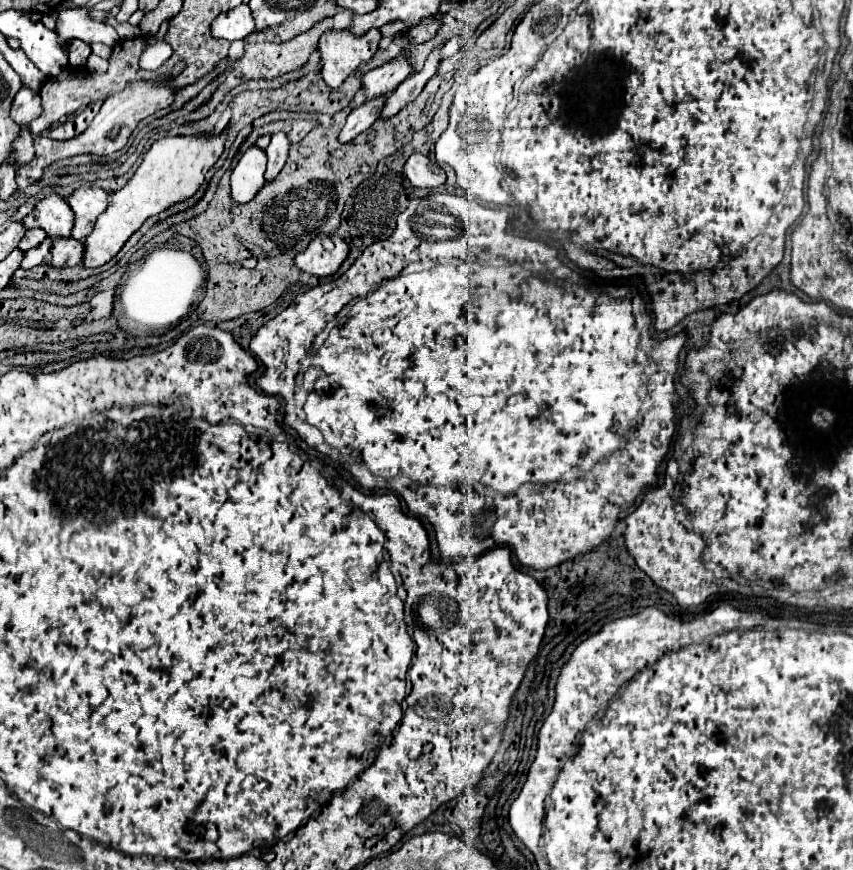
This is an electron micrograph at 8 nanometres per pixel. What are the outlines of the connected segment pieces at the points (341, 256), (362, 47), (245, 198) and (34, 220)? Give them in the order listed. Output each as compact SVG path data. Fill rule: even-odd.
M320 234L306 246L306 250L302 250L302 254L294 258L294 262L302 272L314 276L332 276L346 260L346 256L348 246L344 240L340 240L334 234L332 236Z
M372 28L362 36L350 36L350 30L326 30L318 50L322 54L322 78L330 88L338 88L350 72L368 62L382 40L380 30Z
M254 144L242 154L236 168L232 170L230 176L232 198L238 204L250 202L266 182L264 172L266 172L266 152Z
M50 194L42 198L34 210L24 218L26 228L44 228L48 236L70 236L70 228L74 226L74 212L66 198L60 194Z

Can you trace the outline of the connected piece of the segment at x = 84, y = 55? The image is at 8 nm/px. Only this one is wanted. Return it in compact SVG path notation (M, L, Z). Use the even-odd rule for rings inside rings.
M70 40L70 42L68 42L70 66L74 66L74 68L84 68L90 52L92 52L92 50L90 50L90 44L86 44L86 42L82 42L82 40Z

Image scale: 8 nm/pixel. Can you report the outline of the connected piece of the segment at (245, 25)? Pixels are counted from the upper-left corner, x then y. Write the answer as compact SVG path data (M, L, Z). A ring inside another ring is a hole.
M240 4L238 8L232 8L230 12L220 14L212 22L212 36L214 38L226 38L230 42L242 40L248 34L254 32L254 18L250 16L250 6Z

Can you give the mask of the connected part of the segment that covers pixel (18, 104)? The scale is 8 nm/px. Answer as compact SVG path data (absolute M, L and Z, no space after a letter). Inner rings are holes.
M22 86L10 108L12 120L20 126L28 126L32 120L36 120L40 116L40 112L42 112L42 108L40 108L38 92L32 92L30 88Z

